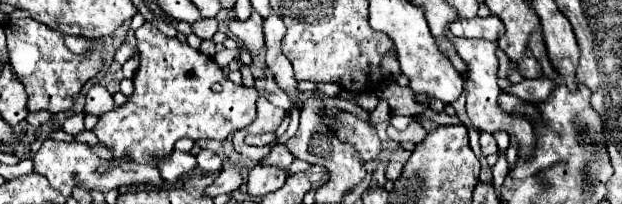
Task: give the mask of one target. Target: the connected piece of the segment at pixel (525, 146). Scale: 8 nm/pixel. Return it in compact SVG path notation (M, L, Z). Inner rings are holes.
M449 26L446 27L446 36L456 43L456 51L458 55L466 61L470 75L466 77L466 111L468 117L472 121L474 127L478 127L478 131L506 131L508 135L514 135L518 139L518 155L522 159L526 159L536 145L536 137L534 137L534 129L526 119L516 119L508 113L504 113L498 105L498 95L502 93L498 87L498 57L496 57L496 43L492 41L484 41L484 39L465 39L452 35Z

